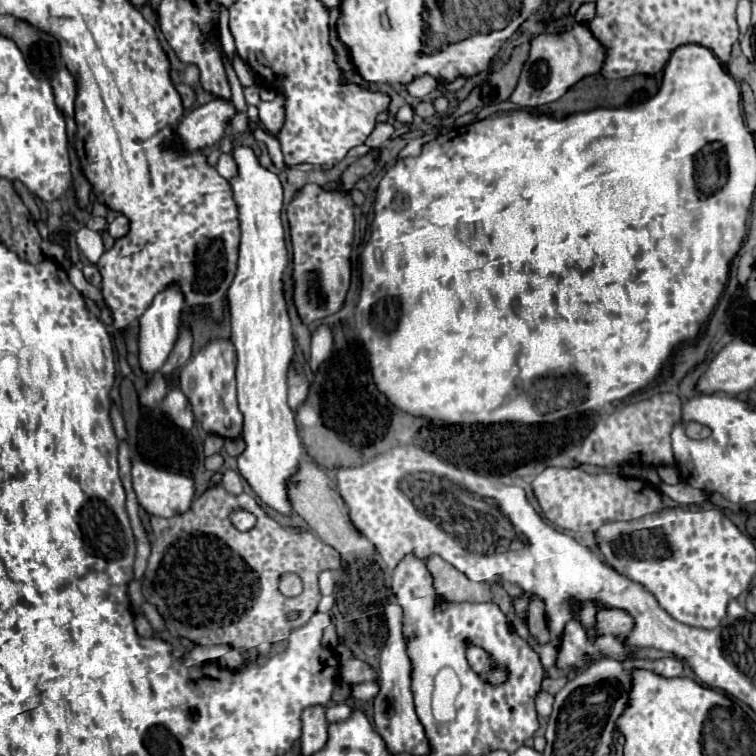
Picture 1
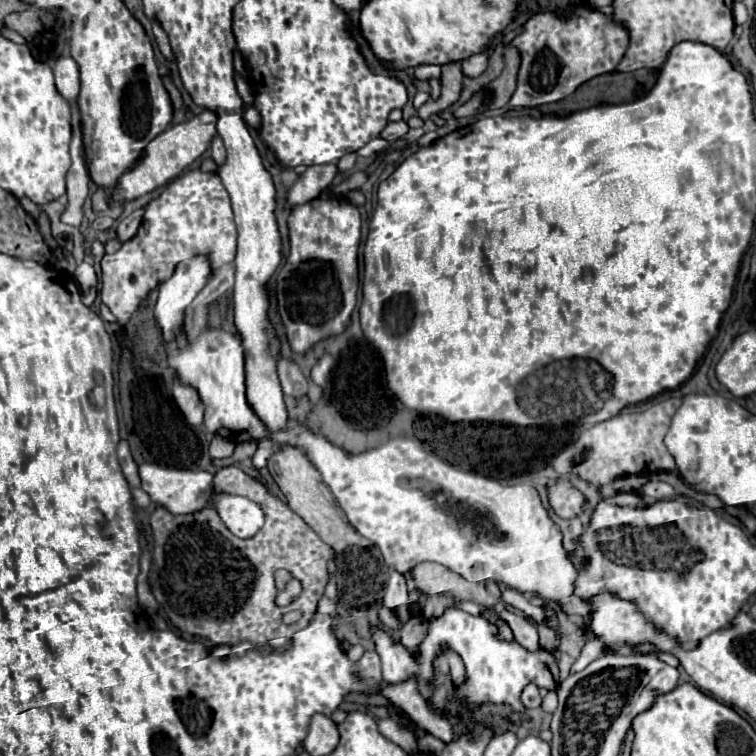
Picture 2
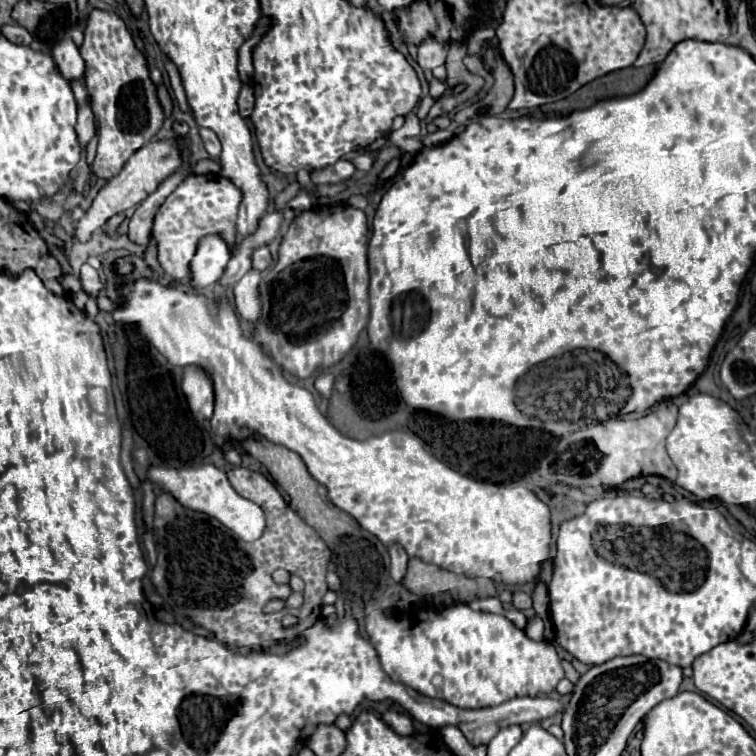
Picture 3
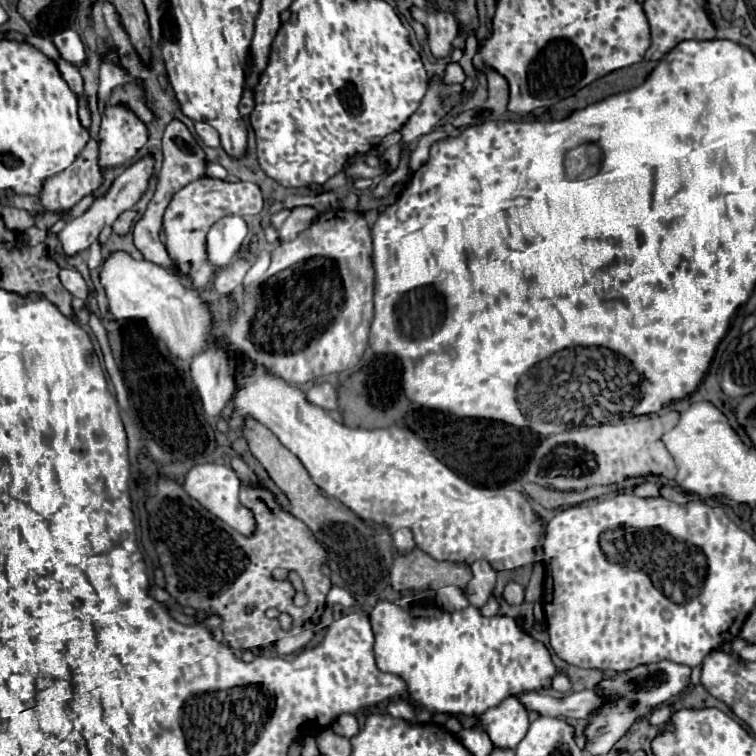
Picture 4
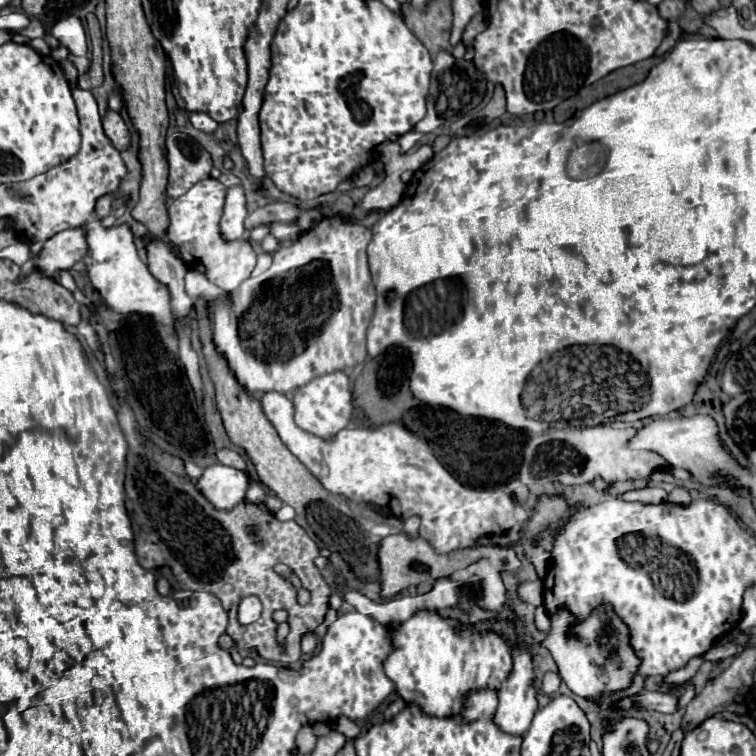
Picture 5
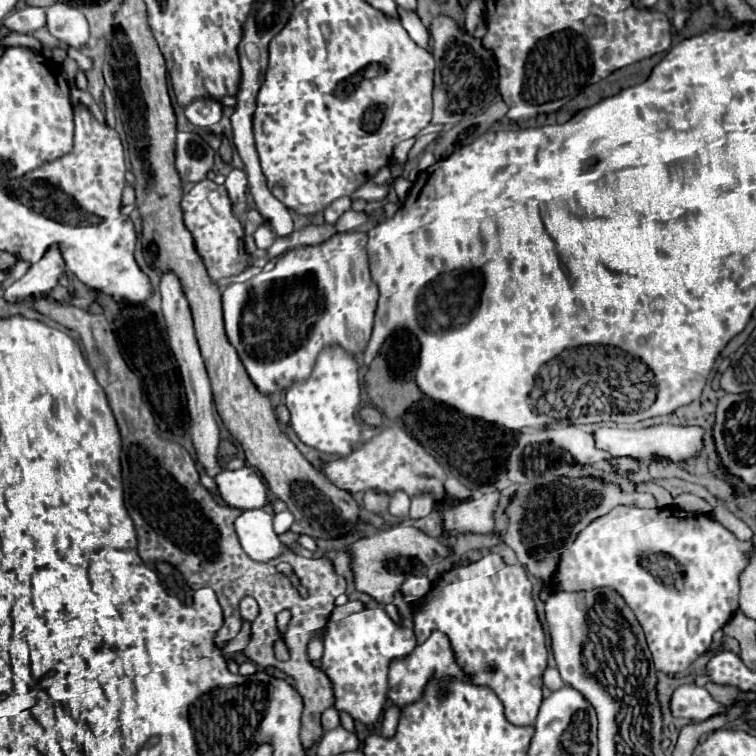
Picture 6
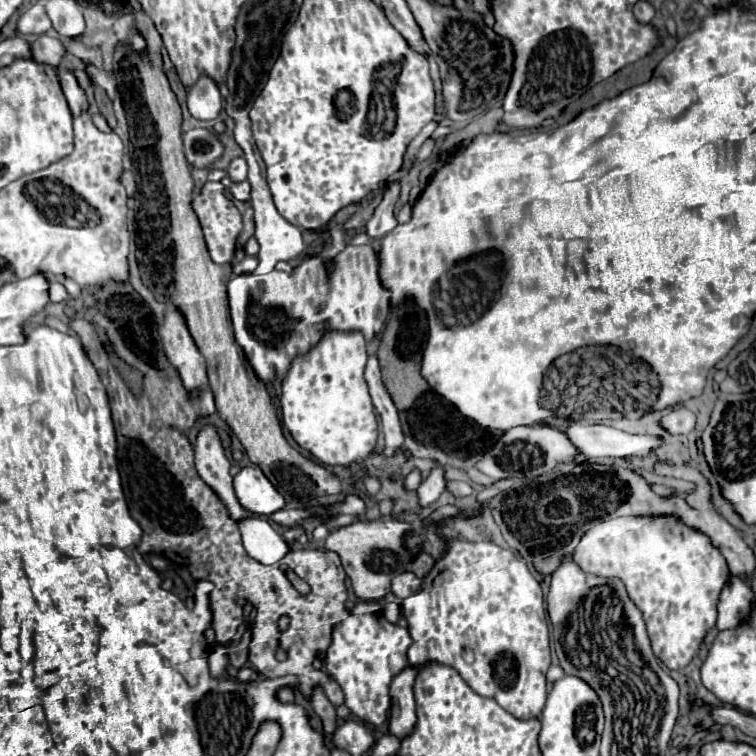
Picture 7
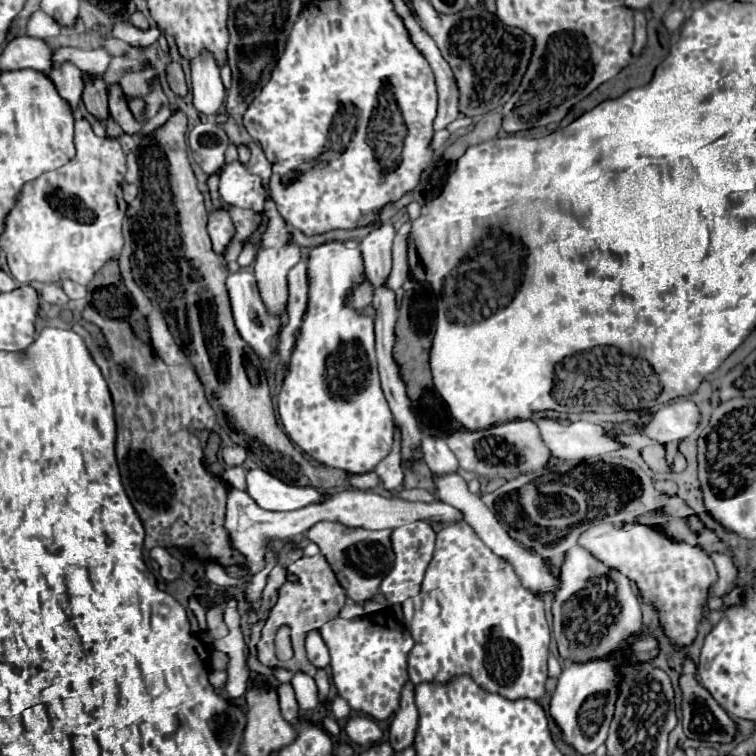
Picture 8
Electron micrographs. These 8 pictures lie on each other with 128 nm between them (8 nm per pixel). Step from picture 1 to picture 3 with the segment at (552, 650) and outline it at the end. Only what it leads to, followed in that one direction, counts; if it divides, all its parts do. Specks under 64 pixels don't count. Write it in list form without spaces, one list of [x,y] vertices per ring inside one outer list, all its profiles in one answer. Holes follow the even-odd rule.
[[[536,614],[530,622],[528,622],[528,626],[526,626],[526,630],[524,630],[532,640],[542,640],[544,638],[544,620]]]

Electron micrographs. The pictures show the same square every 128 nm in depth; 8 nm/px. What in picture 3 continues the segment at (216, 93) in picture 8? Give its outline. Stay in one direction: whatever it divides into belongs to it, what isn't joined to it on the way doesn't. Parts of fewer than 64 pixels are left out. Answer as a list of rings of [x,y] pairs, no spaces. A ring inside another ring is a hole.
[[[200,128],[200,136],[202,136],[202,142],[204,142],[206,152],[208,152],[212,158],[216,158],[216,156],[220,154],[220,140],[218,140],[218,136],[214,134],[214,130],[210,130],[210,128]]]

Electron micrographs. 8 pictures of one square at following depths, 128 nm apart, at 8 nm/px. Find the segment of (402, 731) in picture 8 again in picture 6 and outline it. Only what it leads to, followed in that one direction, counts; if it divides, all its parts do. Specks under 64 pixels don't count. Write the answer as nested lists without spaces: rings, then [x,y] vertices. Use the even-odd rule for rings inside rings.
[[[432,632],[430,638],[416,646],[406,658],[402,660],[394,660],[390,664],[390,670],[388,670],[388,684],[390,684],[390,692],[388,692],[388,698],[392,700],[394,706],[398,706],[400,710],[408,704],[414,704],[416,700],[420,700],[422,692],[424,692],[424,686],[426,682],[436,676],[436,678],[444,678],[444,676],[452,676],[452,678],[460,678],[460,680],[468,680],[464,676],[464,672],[460,670],[460,666],[456,664],[454,660],[454,654],[450,650],[450,642],[448,638],[442,634],[442,632]]]

